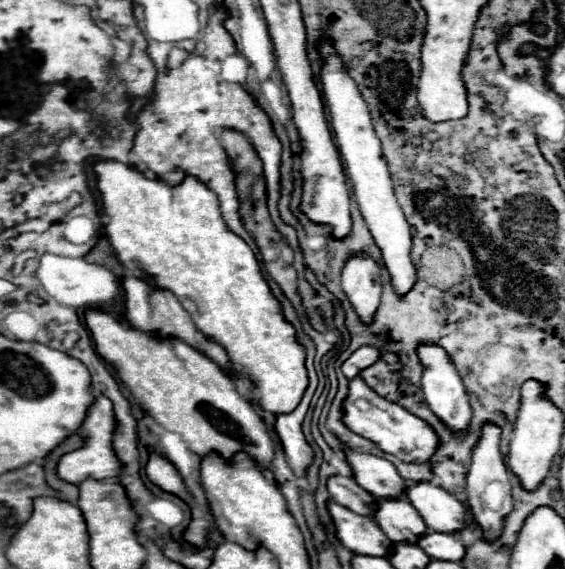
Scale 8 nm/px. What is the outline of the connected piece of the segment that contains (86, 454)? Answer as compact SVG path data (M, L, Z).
M98 396L92 406L88 408L88 414L80 426L80 434L84 436L84 446L78 450L72 450L64 456L60 456L56 472L64 482L78 484L80 480L94 478L94 480L106 480L116 478L122 470L114 450L112 450L112 428L114 428L114 416L112 416L112 402L106 396Z

